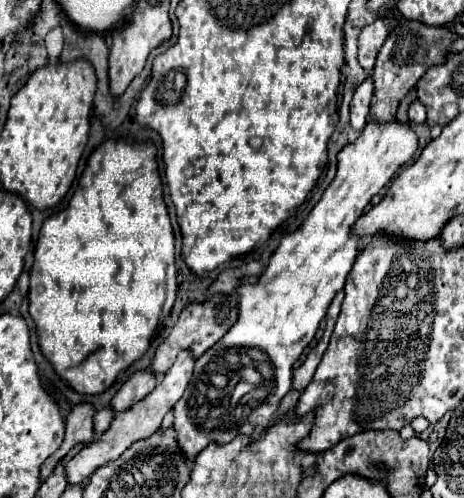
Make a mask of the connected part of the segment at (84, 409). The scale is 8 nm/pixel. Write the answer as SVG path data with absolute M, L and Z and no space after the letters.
M80 403L74 405L70 415L66 417L66 435L62 445L58 447L56 453L52 453L44 465L42 465L42 479L50 477L54 471L56 463L62 461L62 457L76 445L76 443L90 443L94 439L94 415L96 409L90 403Z

